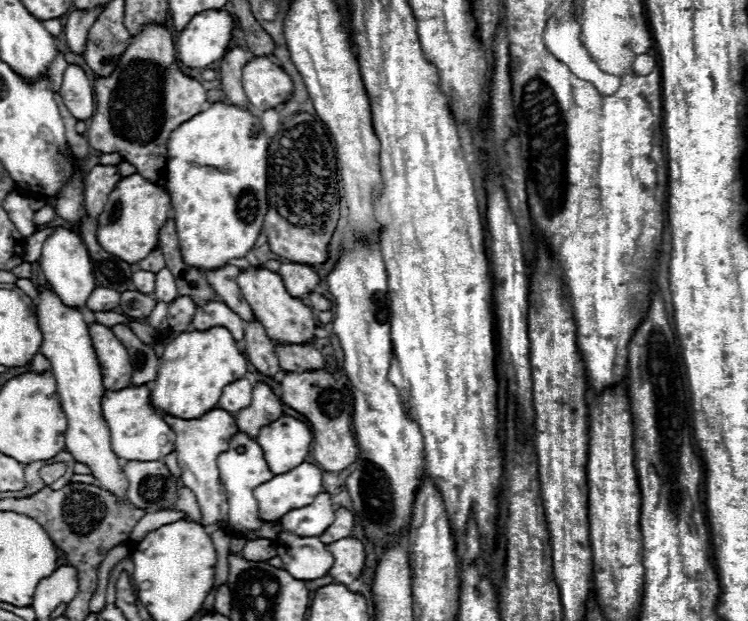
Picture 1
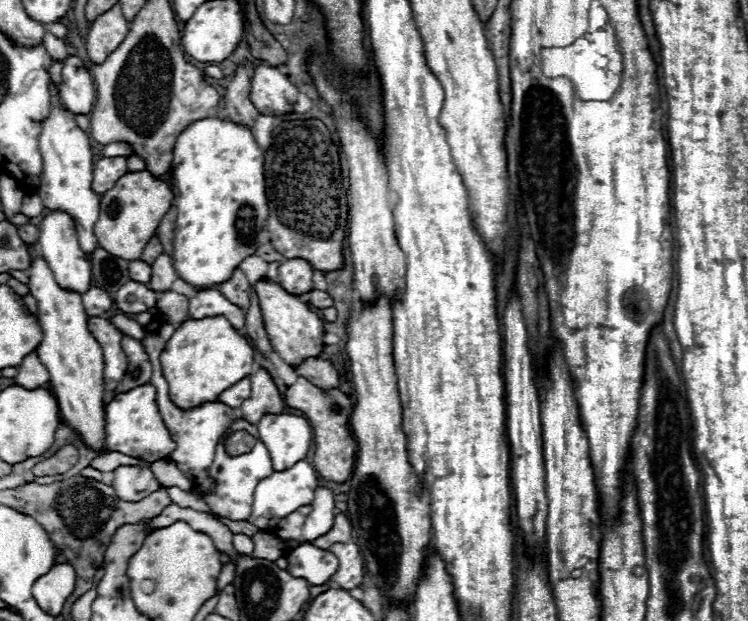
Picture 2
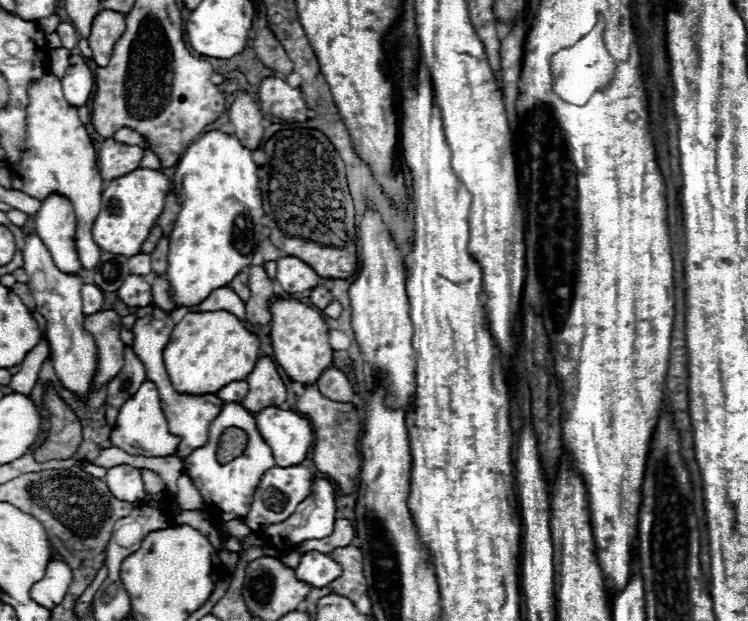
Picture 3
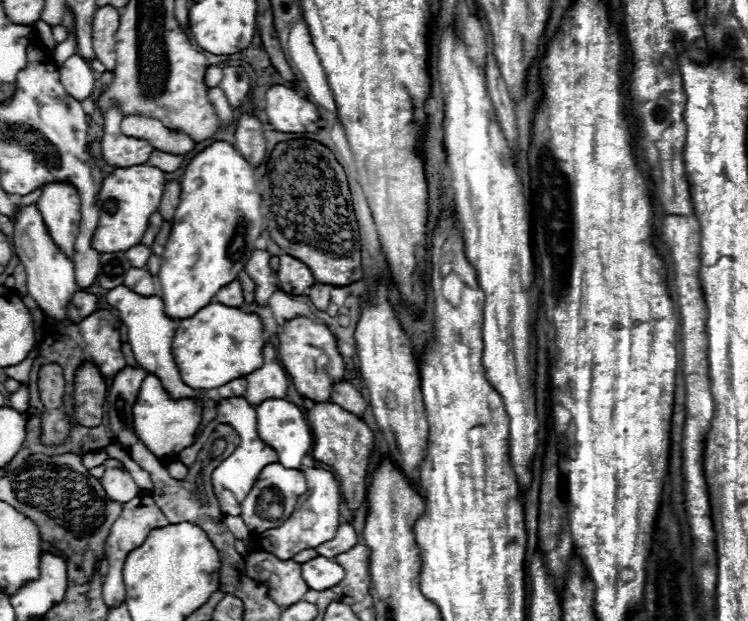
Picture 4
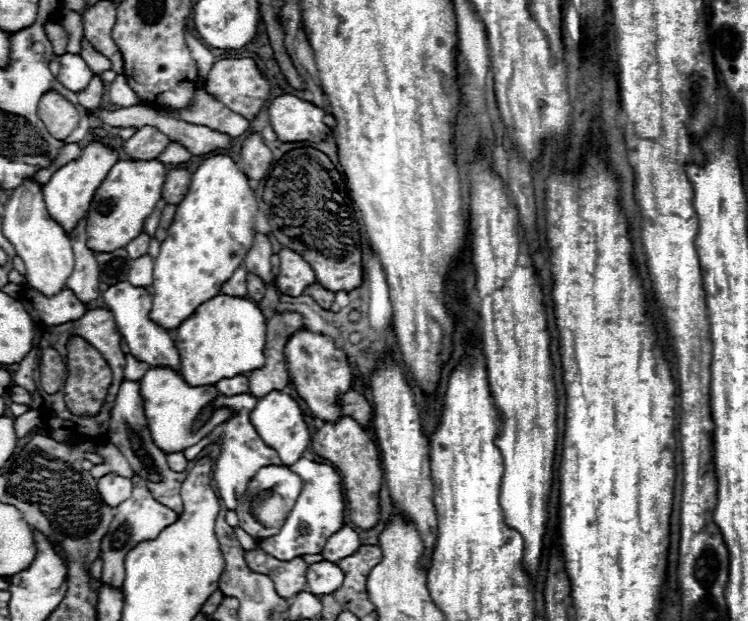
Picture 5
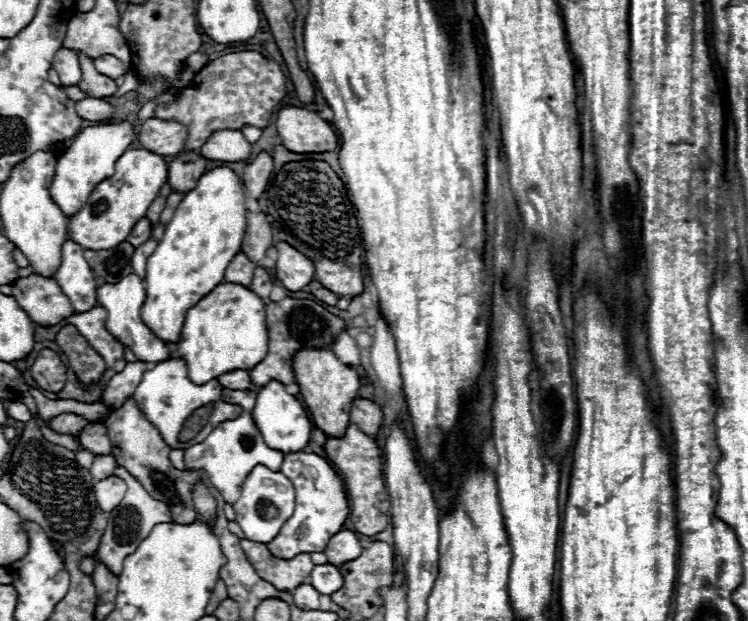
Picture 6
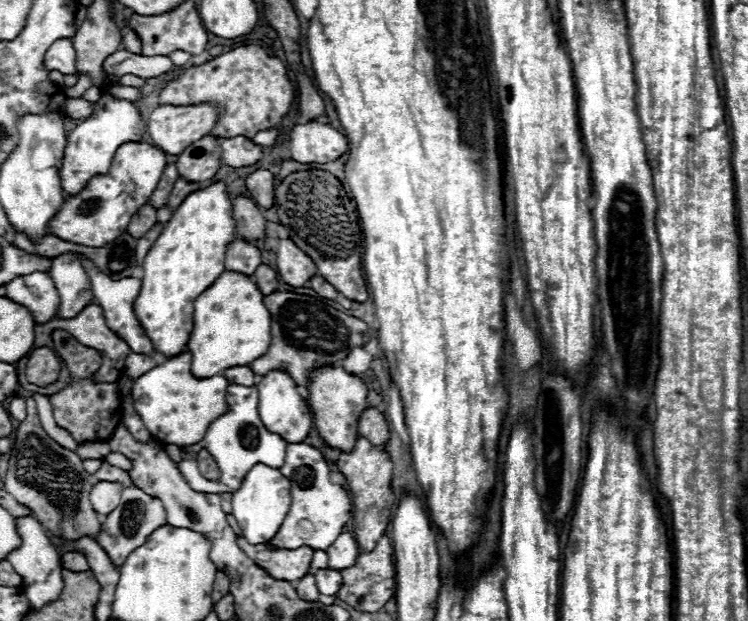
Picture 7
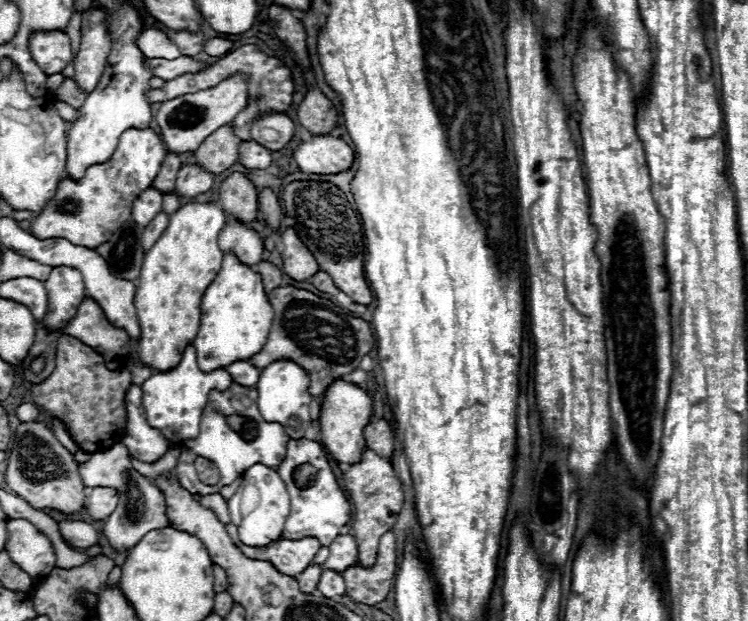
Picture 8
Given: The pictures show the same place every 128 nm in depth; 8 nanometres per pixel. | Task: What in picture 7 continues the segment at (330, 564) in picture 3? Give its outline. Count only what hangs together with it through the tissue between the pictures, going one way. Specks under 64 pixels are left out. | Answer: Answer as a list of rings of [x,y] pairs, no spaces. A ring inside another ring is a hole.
[[[320,568],[320,570],[314,572],[314,578],[316,578],[318,592],[326,594],[326,596],[334,596],[342,586],[342,574],[338,570]]]

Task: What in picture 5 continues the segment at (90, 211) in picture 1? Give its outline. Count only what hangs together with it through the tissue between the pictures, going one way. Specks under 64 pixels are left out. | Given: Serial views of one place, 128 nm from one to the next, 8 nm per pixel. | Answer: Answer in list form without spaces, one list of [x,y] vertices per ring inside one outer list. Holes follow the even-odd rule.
[[[144,126],[142,132],[136,132],[132,138],[122,142],[122,152],[130,160],[154,160],[158,158],[170,140],[152,126]]]

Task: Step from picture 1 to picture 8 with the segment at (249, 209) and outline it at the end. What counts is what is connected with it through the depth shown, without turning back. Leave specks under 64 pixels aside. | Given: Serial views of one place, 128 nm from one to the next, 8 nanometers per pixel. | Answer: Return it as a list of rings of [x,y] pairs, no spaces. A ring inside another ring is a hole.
[[[188,202],[170,214],[170,226],[146,252],[136,284],[134,308],[142,338],[138,340],[140,360],[156,370],[174,368],[184,348],[192,344],[200,328],[200,300],[222,266],[218,234],[226,224],[226,212],[216,202]]]

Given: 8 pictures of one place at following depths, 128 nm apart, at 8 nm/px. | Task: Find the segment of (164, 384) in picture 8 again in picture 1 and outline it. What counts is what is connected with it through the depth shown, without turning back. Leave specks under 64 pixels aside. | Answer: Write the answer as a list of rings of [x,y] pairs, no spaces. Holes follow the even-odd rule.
[[[130,386],[126,390],[104,390],[102,396],[102,414],[108,422],[112,436],[112,450],[118,458],[126,460],[160,460],[174,450],[174,432],[164,422],[160,414],[156,414],[150,406],[150,388]]]

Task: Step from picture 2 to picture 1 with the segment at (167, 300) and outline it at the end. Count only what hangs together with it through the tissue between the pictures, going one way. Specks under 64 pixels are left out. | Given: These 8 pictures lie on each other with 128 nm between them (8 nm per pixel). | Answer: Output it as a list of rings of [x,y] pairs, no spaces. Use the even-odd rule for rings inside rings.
[[[178,296],[170,306],[168,306],[168,324],[174,332],[186,332],[192,318],[194,318],[194,304],[186,296]]]

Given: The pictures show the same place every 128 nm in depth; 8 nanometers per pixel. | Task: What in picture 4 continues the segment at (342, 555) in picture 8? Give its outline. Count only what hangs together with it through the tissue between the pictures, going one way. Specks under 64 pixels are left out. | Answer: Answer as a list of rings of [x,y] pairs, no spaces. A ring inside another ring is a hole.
[[[340,524],[338,530],[336,530],[336,536],[334,536],[332,540],[324,542],[322,546],[314,548],[314,550],[316,550],[318,554],[322,554],[324,558],[334,558],[334,556],[350,550],[352,546],[356,546],[356,540],[358,540],[358,536],[356,536],[354,526],[350,526],[350,524]]]

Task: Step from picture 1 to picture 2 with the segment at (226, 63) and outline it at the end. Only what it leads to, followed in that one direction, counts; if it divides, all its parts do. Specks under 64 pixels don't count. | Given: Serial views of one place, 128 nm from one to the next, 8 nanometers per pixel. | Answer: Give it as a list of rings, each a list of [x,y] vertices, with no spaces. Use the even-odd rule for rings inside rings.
[[[236,66],[234,76],[232,76],[230,84],[226,86],[224,108],[226,108],[226,116],[230,120],[252,128],[252,124],[258,116],[258,110],[250,102],[250,76],[244,66]]]

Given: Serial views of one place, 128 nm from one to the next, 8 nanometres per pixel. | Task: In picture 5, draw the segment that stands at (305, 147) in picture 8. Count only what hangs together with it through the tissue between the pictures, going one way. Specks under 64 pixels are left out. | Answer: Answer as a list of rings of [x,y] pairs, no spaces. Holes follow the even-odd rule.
[[[292,94],[278,96],[270,102],[270,124],[282,142],[312,140],[320,142],[328,134],[328,126],[322,122],[326,112],[306,100]]]

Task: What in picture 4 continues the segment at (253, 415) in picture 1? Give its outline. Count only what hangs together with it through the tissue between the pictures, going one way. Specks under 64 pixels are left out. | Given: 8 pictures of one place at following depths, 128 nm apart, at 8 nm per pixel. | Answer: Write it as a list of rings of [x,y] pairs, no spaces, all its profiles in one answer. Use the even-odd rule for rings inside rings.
[[[266,344],[262,356],[264,356],[264,366],[246,376],[248,388],[244,398],[248,402],[254,402],[254,406],[270,398],[284,398],[288,390],[288,376],[280,366],[280,362],[276,360],[274,346]]]

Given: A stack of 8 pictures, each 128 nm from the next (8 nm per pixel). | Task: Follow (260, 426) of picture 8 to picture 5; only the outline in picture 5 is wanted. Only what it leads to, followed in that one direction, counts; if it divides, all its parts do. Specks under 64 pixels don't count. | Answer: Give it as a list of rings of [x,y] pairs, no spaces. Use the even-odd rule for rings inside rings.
[[[238,394],[238,396],[218,396],[218,404],[226,406],[230,410],[234,410],[234,416],[222,424],[218,424],[206,438],[202,438],[202,442],[186,448],[182,454],[186,460],[194,460],[202,448],[214,440],[220,440],[222,452],[214,464],[214,482],[218,484],[218,496],[222,500],[222,504],[228,510],[236,510],[238,500],[242,498],[242,494],[246,492],[246,486],[250,482],[250,478],[254,478],[254,474],[262,468],[262,466],[270,466],[270,464],[282,464],[276,450],[268,448],[262,438],[258,436],[256,428],[250,422],[250,412],[254,410],[258,398],[254,398],[252,394]]]

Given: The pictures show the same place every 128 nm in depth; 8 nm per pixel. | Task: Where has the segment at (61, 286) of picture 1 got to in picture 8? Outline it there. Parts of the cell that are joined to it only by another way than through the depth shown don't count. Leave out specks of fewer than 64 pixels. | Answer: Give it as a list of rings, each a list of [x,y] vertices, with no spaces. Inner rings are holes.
[[[124,2],[118,10],[116,18],[108,18],[108,28],[112,34],[112,50],[108,56],[108,64],[104,68],[104,74],[96,86],[96,90],[86,98],[86,102],[80,106],[80,118],[72,122],[72,128],[68,130],[68,160],[66,160],[66,172],[68,178],[82,178],[86,168],[106,162],[112,152],[118,146],[118,138],[124,130],[130,128],[148,128],[152,120],[150,104],[144,98],[144,92],[150,90],[148,80],[152,74],[144,68],[142,52],[138,50],[136,36],[142,30],[142,20],[138,12]]]

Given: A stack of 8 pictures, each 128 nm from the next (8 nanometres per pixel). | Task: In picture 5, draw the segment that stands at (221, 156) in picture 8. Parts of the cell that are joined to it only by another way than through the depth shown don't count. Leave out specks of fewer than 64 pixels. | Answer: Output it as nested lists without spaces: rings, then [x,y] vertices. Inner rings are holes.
[[[172,168],[170,174],[166,174],[166,182],[162,188],[162,198],[166,204],[180,204],[188,186],[190,186],[192,172],[182,168]]]

